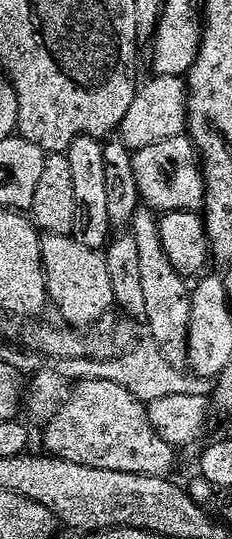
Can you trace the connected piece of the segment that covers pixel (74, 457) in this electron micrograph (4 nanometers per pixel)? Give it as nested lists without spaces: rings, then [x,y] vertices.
[[[110,381],[75,382],[66,402],[45,424],[44,431],[45,450],[76,465],[161,479],[173,476],[175,448],[156,433],[147,404]]]

